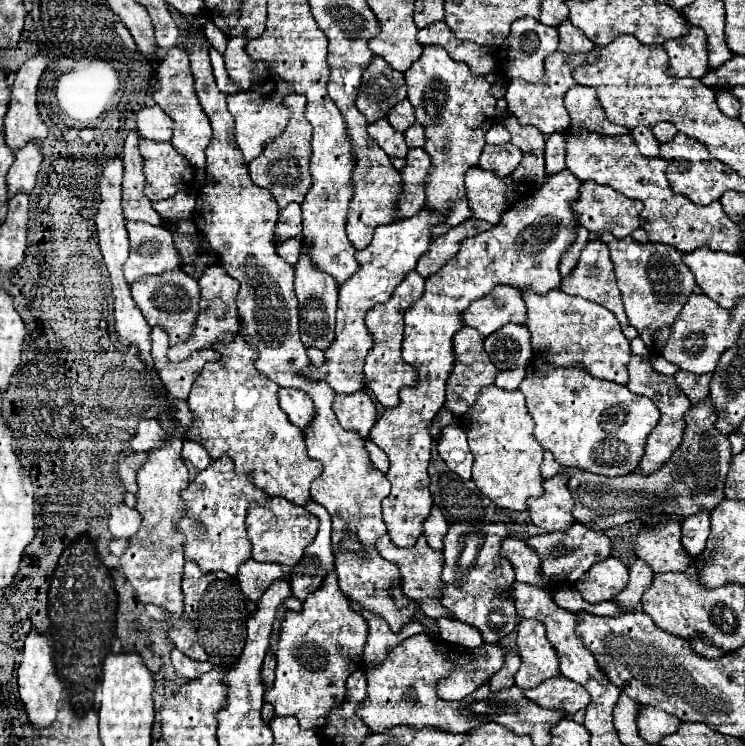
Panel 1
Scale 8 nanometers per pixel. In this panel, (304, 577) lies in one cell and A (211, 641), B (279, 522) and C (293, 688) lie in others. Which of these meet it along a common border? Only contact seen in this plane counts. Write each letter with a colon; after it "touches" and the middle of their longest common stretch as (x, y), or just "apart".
A: apart
B: touches (311, 541)
C: touches (320, 586)

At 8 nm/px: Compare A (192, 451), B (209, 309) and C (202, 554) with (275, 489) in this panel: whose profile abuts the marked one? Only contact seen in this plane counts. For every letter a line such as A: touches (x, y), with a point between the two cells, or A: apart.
A: touches (201, 446)
B: touches (226, 342)
C: touches (243, 473)

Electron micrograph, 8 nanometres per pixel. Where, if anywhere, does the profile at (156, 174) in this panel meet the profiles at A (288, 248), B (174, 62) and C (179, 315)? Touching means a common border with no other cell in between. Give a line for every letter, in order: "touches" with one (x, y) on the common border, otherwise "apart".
A: apart
B: touches (183, 154)
C: apart

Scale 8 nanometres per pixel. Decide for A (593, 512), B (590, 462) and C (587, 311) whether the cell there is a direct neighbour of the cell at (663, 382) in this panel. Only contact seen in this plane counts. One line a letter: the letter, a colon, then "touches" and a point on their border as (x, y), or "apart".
A: touches (675, 451)
B: touches (655, 425)
C: touches (628, 370)

